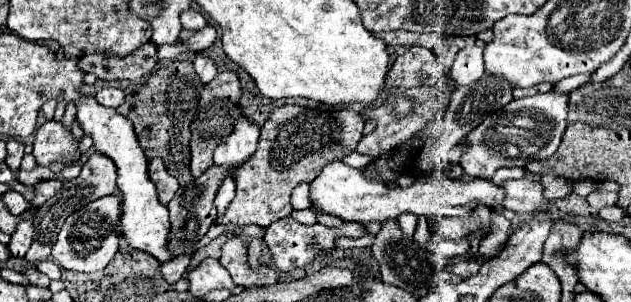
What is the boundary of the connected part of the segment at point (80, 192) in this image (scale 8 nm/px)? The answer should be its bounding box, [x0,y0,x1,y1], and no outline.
[25,153,117,265]

